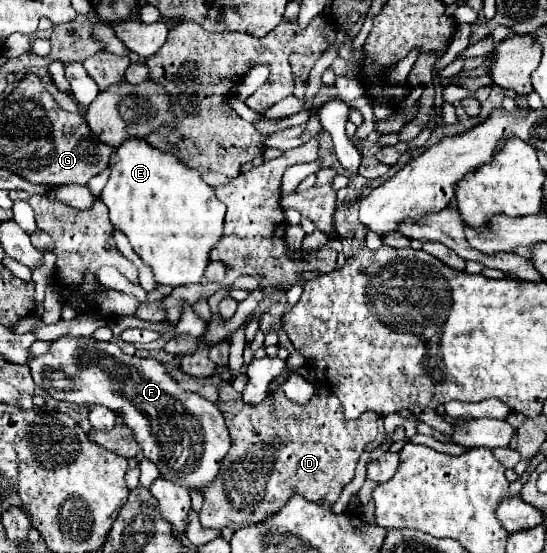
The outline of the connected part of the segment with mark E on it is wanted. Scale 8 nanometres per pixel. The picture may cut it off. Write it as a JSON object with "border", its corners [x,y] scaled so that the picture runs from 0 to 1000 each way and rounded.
{"border":[[[238,248],[212,269],[212,295],[201,298],[201,320],[183,360],[201,382],[208,414],[223,418],[234,429],[241,450],[267,479],[278,483],[289,515],[325,519],[369,508],[369,494],[380,479],[380,458],[406,425],[413,371],[395,356],[391,338],[369,327],[358,306],[344,306],[336,291],[325,291],[325,284],[314,277],[296,277],[267,251]]]}

